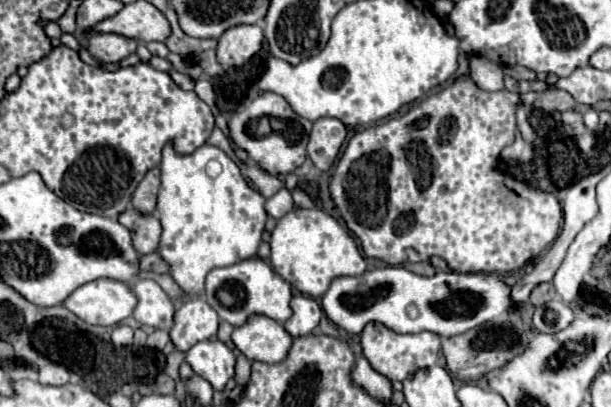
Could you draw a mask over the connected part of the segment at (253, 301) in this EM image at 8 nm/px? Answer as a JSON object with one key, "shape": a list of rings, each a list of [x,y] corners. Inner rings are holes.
{"shape":[[[255,256],[255,258],[249,258],[249,260],[243,260],[243,262],[237,262],[233,266],[223,266],[223,268],[213,268],[209,274],[207,274],[207,282],[205,282],[205,300],[213,306],[213,310],[217,310],[219,318],[227,320],[229,324],[233,326],[241,326],[245,324],[253,314],[261,314],[261,316],[267,316],[267,318],[273,318],[275,322],[283,324],[285,320],[289,320],[289,316],[293,314],[289,302],[291,302],[293,294],[291,294],[291,286],[289,282],[285,282],[285,278],[281,278],[267,260]],[[227,280],[235,280],[239,282],[243,288],[245,288],[245,302],[241,308],[225,308],[219,300],[217,300],[217,290],[221,288],[223,282]]]}

